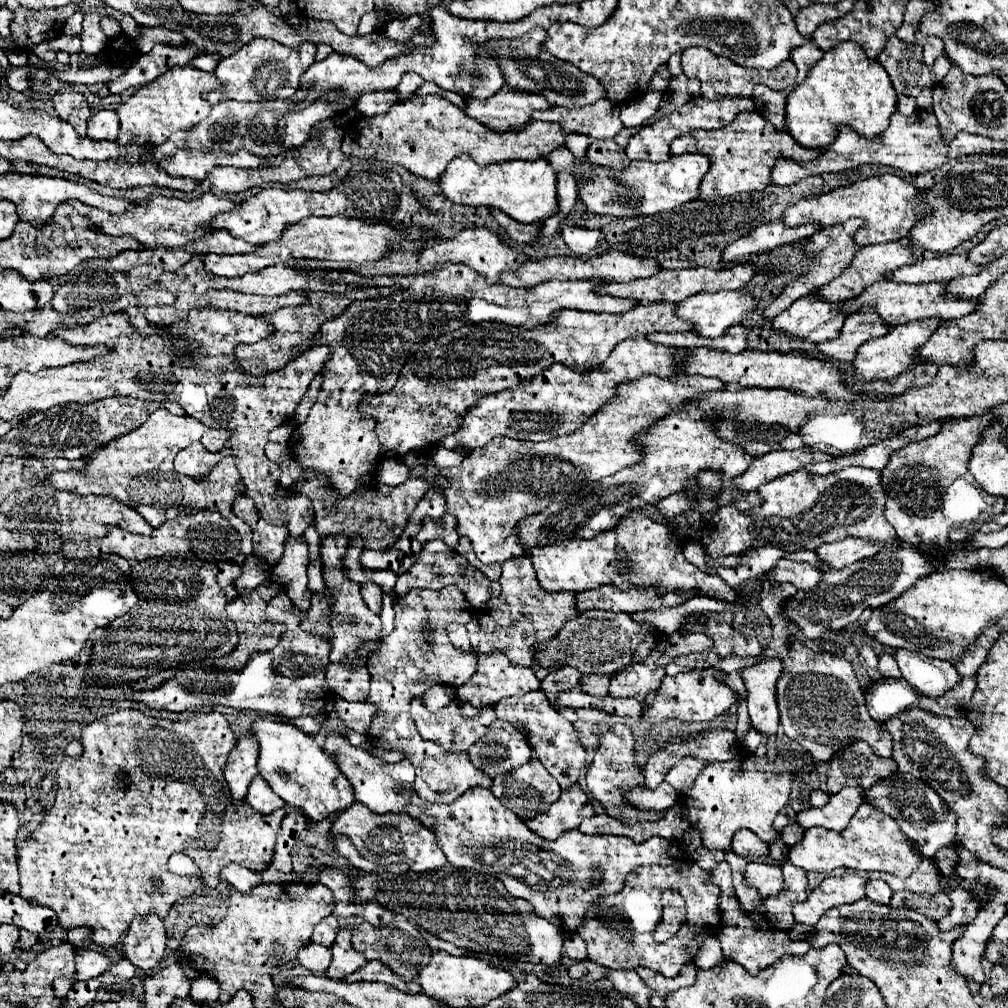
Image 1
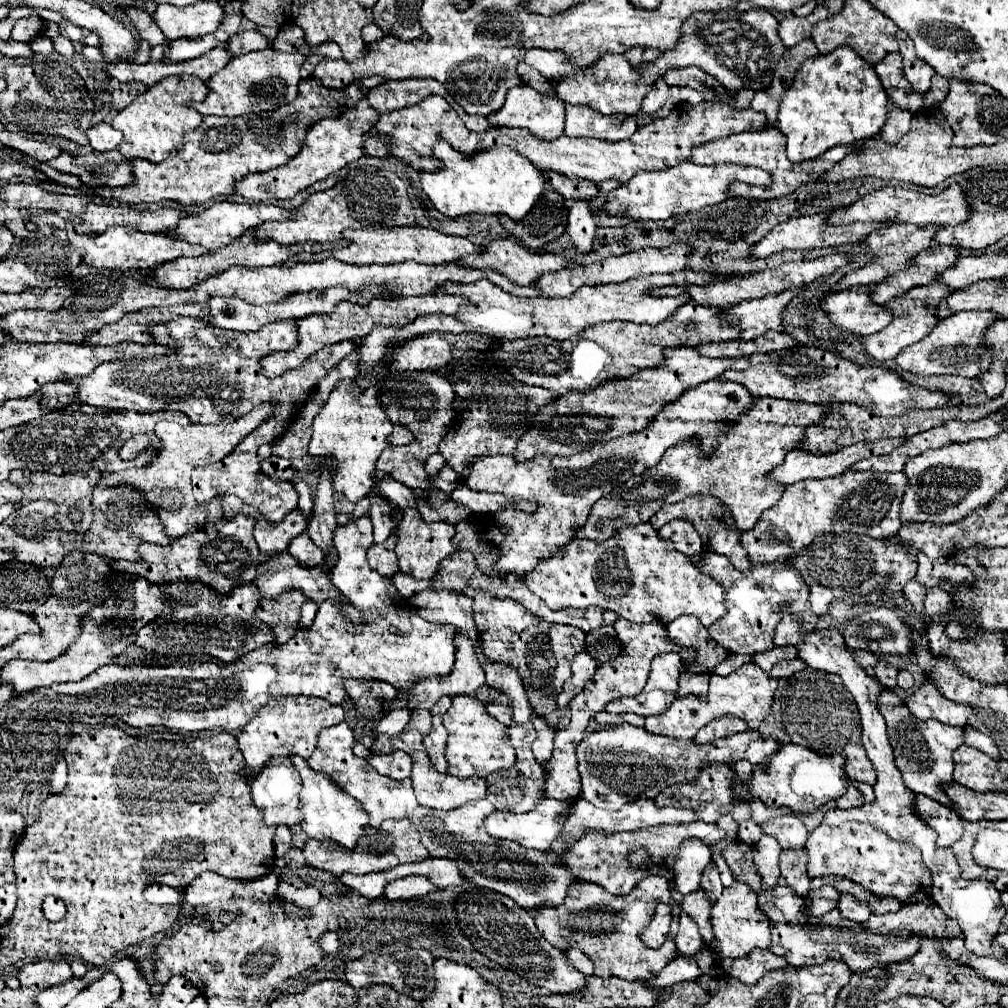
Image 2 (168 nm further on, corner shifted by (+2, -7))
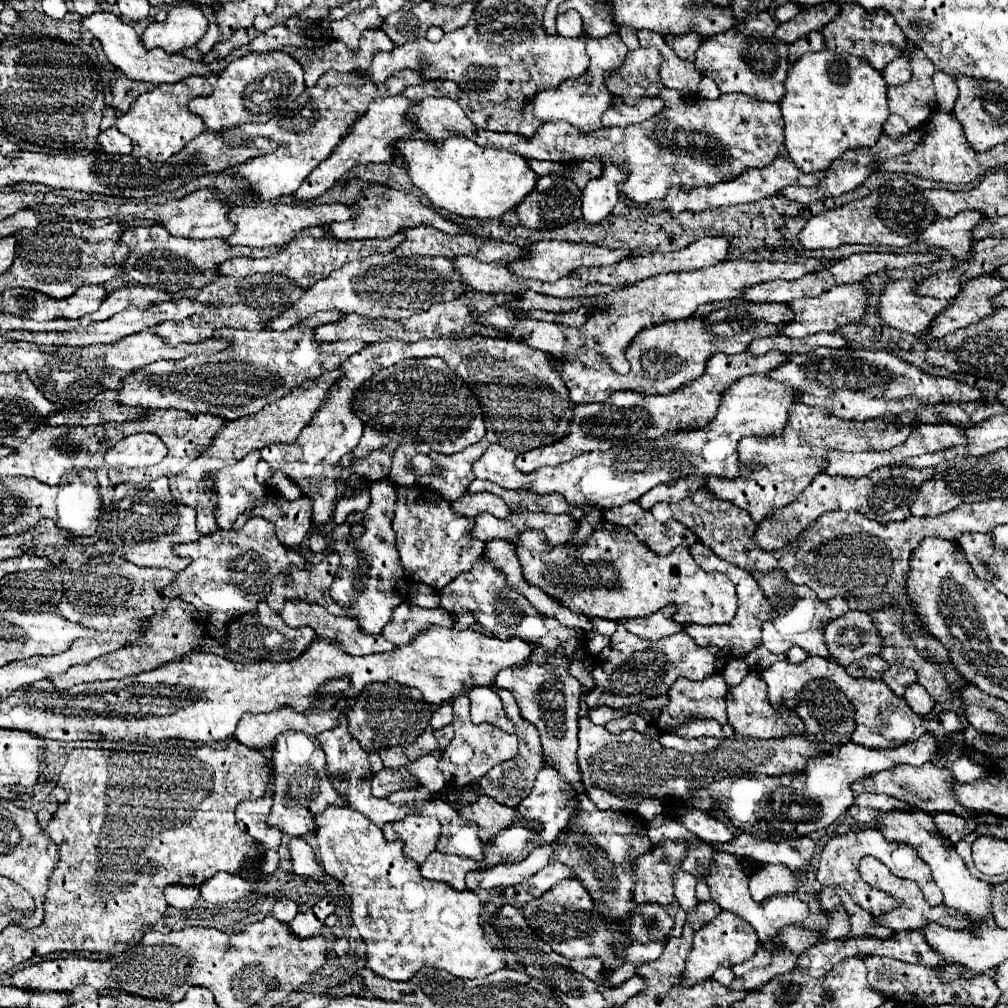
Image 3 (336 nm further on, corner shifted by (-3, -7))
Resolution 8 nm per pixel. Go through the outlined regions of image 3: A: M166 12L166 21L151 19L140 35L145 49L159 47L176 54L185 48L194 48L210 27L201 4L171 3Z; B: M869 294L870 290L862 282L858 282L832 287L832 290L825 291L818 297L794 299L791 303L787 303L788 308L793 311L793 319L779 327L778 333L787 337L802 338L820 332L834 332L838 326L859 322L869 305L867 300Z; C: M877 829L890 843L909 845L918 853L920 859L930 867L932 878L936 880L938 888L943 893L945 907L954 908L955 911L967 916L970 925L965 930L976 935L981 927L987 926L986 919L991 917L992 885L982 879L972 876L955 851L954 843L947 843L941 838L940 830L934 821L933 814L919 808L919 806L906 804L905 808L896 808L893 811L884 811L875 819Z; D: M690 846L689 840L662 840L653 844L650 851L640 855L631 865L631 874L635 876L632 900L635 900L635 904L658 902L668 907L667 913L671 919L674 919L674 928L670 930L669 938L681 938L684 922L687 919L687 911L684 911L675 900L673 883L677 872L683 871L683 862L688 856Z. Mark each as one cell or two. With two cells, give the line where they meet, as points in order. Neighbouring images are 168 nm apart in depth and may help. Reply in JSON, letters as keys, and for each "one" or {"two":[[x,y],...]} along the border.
{"A":"one","B":"one","C":"one","D":"one"}

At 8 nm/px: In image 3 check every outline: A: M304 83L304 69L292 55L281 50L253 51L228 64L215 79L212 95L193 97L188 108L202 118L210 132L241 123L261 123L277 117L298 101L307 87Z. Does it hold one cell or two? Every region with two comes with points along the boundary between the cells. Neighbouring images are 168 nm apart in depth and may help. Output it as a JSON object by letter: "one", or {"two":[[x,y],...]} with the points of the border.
{"A":"one"}

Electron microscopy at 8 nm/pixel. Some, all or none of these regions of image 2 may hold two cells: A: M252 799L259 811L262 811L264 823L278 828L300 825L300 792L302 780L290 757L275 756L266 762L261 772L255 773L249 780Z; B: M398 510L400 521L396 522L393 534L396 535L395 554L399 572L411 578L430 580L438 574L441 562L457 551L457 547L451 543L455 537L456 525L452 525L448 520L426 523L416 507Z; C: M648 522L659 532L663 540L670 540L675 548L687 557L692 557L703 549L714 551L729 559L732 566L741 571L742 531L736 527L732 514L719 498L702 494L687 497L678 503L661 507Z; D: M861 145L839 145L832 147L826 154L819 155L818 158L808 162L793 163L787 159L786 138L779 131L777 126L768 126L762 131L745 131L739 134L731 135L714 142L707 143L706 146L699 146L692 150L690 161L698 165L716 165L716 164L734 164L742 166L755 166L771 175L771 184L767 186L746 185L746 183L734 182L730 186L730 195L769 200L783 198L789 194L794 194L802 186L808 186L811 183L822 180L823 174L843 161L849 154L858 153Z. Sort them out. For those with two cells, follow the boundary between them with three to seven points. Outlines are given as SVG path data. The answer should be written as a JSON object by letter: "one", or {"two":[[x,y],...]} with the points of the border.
{"A":"one","B":"one","C":{"two":[[659,532],[668,522],[676,519],[686,520],[696,530],[704,548]]},"D":"one"}

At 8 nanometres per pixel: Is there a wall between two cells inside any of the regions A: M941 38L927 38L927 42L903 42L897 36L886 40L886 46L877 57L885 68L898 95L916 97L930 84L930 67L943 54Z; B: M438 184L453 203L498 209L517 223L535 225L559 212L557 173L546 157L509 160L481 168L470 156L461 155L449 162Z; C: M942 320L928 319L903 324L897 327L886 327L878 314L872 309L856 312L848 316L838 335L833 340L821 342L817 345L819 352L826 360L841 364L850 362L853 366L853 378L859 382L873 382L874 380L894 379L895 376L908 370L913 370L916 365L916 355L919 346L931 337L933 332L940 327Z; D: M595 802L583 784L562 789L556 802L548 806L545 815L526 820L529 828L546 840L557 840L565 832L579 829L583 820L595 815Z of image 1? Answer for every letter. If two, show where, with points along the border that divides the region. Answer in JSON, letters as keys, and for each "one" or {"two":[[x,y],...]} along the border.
{"A":{"two":[[911,44],[916,43],[921,46],[922,61],[929,67]]},"B":"one","C":{"two":[[891,329],[882,335],[867,339],[856,350],[850,361]]},"D":"one"}

